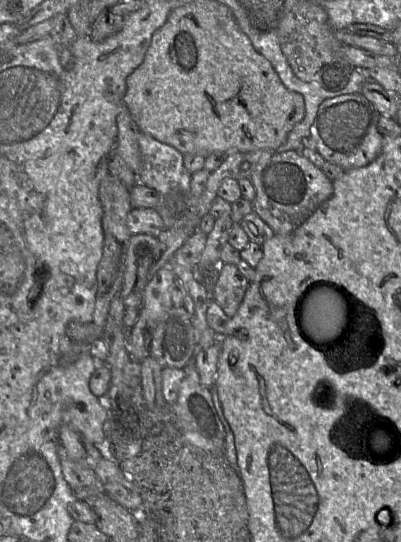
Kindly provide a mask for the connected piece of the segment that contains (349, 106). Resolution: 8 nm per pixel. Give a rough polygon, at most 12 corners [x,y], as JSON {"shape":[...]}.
{"shape":[[361,93],[319,105],[309,138],[343,170],[381,153],[380,113]]}

